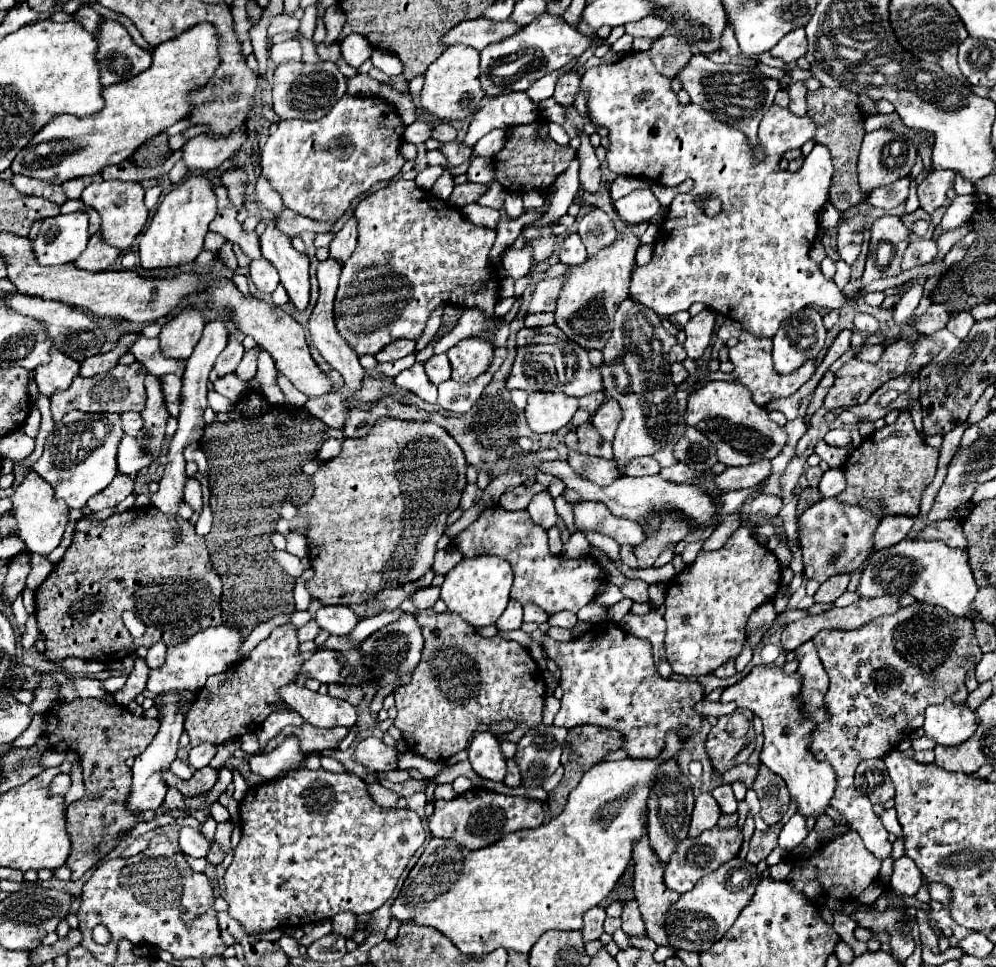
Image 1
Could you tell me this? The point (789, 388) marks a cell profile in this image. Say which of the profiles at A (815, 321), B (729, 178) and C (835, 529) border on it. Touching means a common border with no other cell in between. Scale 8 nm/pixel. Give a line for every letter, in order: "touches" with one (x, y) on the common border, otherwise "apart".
A: touches (784, 373)
B: touches (755, 334)
C: apart

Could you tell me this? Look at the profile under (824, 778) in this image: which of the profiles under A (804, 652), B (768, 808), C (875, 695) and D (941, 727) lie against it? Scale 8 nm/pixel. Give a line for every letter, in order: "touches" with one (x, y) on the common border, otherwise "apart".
A: touches (803, 700)
B: touches (780, 776)
C: touches (825, 761)
D: apart

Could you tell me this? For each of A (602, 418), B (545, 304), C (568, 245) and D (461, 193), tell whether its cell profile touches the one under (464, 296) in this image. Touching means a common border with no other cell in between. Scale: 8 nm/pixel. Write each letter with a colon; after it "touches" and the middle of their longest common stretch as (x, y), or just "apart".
A: apart
B: apart
C: apart
D: touches (452, 205)

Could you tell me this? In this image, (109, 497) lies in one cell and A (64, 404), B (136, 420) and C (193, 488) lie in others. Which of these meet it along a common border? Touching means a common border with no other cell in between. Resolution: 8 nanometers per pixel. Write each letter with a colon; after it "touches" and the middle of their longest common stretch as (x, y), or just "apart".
A: apart
B: apart
C: apart

